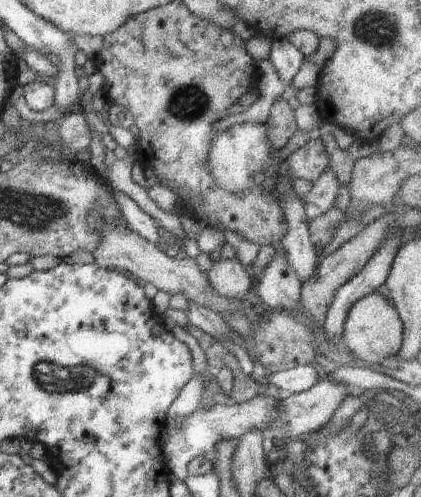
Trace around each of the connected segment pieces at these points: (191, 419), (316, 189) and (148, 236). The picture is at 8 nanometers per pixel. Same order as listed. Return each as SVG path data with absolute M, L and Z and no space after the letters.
M264 394L243 403L219 404L210 402L206 408L198 408L185 418L183 424L161 446L164 462L167 463L171 478L185 481L189 472L187 466L194 457L211 457L218 441L236 440L255 430L268 432L268 427L279 418L279 402Z
M331 168L318 175L312 189L304 198L301 198L307 212L308 222L314 221L316 217L318 218L334 206L340 186L340 181Z
M112 190L113 199L116 201L118 210L122 213L126 225L134 232L137 232L142 238L153 242L158 248L164 250L166 244L158 234L158 224L148 216L138 203L125 192Z

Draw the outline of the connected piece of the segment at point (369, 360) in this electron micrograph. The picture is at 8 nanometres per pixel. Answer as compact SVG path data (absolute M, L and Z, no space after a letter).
M374 292L357 300L348 311L343 324L343 344L354 358L362 360L368 367L377 367L388 357L394 356L403 343L403 324L395 306L380 292Z

